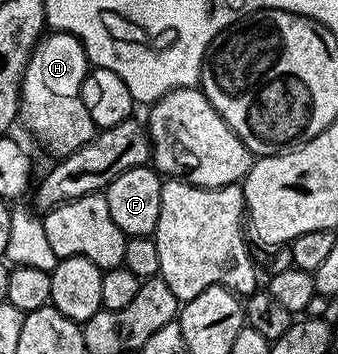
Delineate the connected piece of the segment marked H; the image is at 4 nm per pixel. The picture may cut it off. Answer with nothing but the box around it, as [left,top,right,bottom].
[19,31,99,157]

